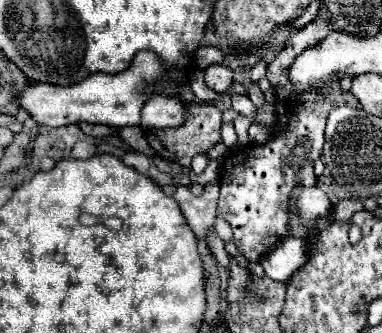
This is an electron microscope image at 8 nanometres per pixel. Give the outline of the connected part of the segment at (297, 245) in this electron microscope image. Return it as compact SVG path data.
M286 238L276 248L264 254L262 266L268 278L288 282L294 272L308 262L308 242L304 238Z

